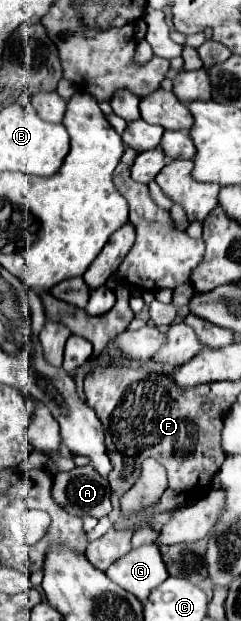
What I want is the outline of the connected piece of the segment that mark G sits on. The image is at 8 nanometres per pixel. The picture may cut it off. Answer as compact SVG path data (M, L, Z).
M144 544L118 558L106 570L106 576L124 590L132 592L140 602L146 602L150 592L168 578L168 572L158 546Z

